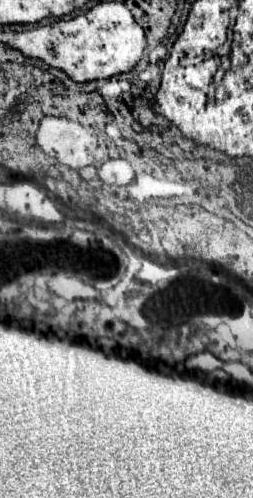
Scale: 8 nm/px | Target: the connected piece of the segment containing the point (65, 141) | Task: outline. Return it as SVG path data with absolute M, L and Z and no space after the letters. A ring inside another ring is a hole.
M54 116L40 120L36 142L48 156L74 170L94 164L94 152L98 148L98 140L94 140L82 124Z

